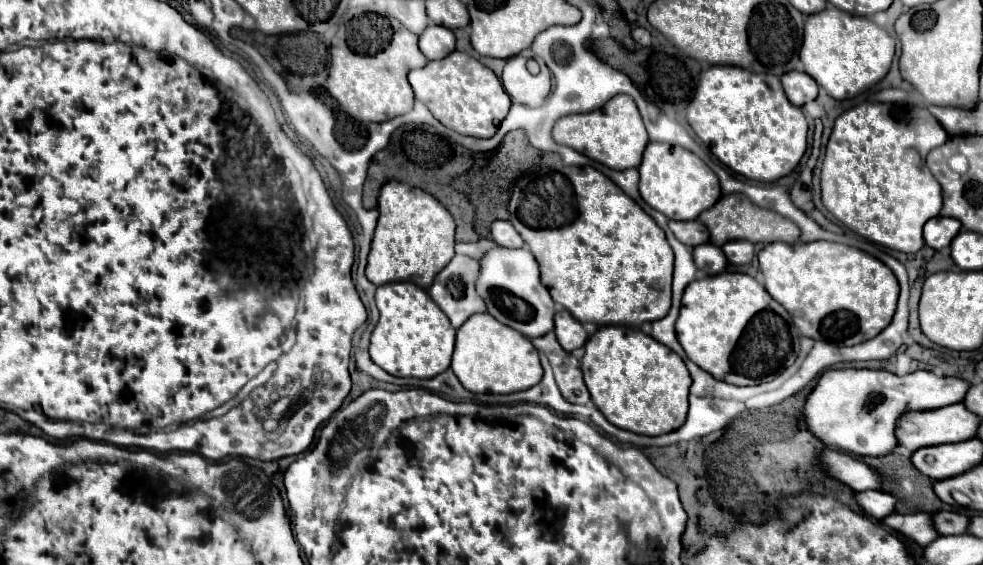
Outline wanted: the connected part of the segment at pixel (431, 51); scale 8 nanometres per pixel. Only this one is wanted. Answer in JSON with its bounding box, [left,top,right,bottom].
[419,24,455,60]

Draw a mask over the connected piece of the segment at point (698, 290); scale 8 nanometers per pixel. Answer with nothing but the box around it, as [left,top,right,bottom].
[675,272,769,380]

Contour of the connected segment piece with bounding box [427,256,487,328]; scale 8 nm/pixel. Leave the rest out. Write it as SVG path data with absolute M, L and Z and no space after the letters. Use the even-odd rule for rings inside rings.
M455 256L427 290L433 302L447 314L453 328L459 328L469 316L485 312L485 302L475 292L479 262L469 256Z

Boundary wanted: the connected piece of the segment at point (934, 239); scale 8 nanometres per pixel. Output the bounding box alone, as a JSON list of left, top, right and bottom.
[923,216,961,250]

